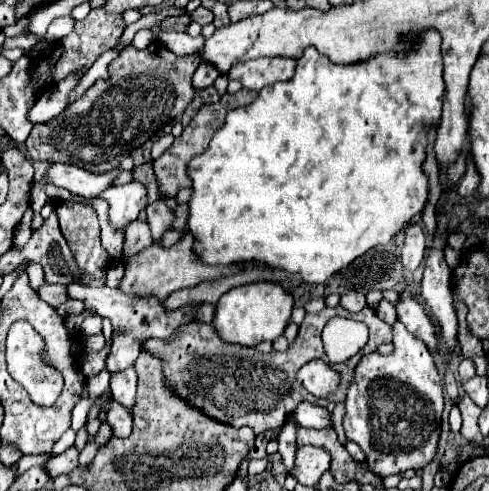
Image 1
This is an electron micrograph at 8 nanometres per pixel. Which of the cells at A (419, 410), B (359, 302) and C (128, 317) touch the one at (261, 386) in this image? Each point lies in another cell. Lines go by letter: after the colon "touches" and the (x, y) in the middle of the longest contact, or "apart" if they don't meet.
A: touches (354, 372)
B: touches (351, 310)
C: touches (165, 338)

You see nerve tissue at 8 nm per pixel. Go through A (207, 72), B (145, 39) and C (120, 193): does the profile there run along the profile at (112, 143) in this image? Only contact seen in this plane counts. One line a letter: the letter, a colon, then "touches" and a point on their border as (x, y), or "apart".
A: touches (192, 76)
B: touches (143, 48)
C: apart

